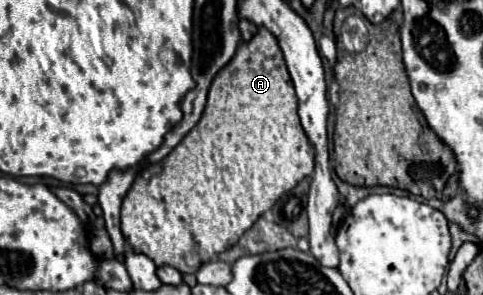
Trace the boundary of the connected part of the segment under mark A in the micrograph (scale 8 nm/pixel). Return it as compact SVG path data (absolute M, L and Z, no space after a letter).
M261 26L251 42L241 42L239 44L237 54L215 76L215 80L213 80L213 84L209 88L209 98L207 98L207 106L205 106L205 112L203 112L201 120L181 140L181 144L175 146L171 150L171 154L161 160L161 170L159 170L159 164L153 164L153 166L149 166L147 170L143 170L135 178L135 182L131 184L131 190L123 198L123 206L121 206L121 232L125 236L125 242L133 248L133 252L149 256L155 262L157 268L173 266L173 268L177 268L183 274L195 274L203 264L207 264L211 258L215 258L215 254L221 254L221 252L229 250L231 246L235 246L239 242L239 238L245 234L245 230L249 230L263 212L271 210L273 204L283 194L291 192L305 176L312 175L312 173L313 154L311 154L311 146L307 146L307 136L303 134L303 128L299 126L299 116L295 114L295 88L291 86L291 76L287 74L283 52L279 50L279 44L275 42L275 36L267 28Z

